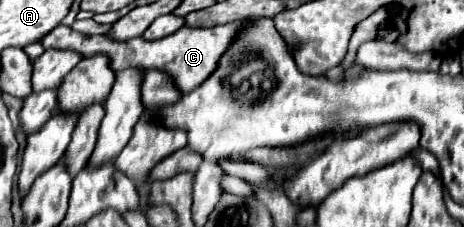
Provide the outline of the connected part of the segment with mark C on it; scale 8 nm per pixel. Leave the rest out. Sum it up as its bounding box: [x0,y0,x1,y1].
[40,22,246,94]

